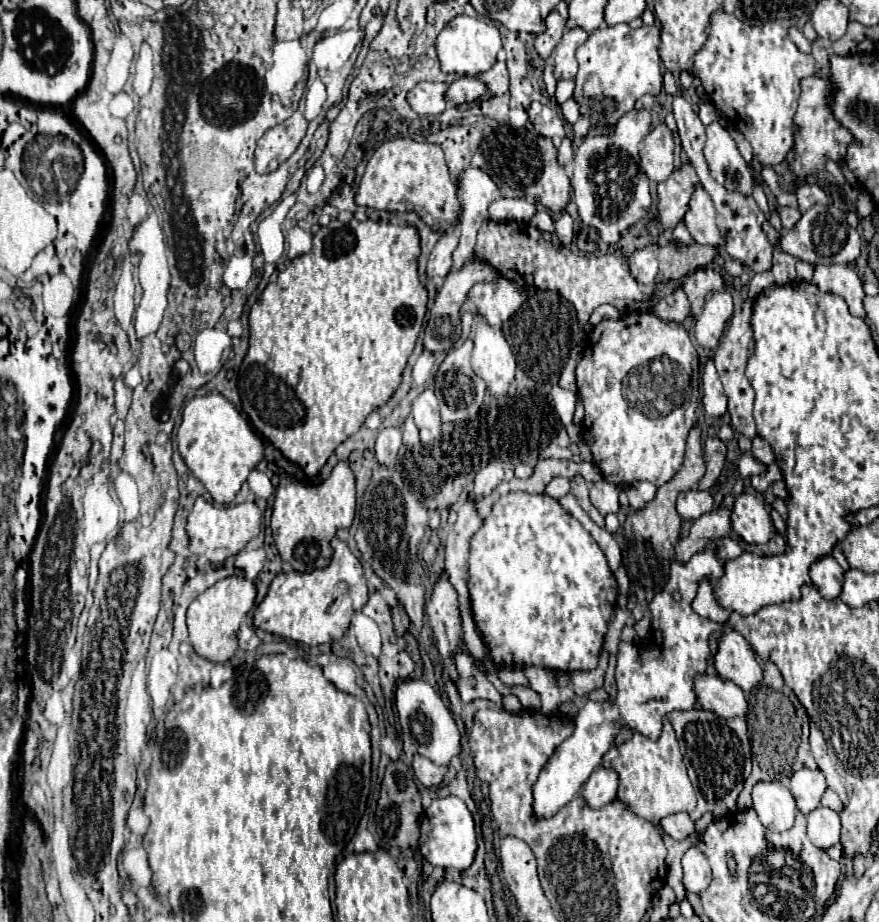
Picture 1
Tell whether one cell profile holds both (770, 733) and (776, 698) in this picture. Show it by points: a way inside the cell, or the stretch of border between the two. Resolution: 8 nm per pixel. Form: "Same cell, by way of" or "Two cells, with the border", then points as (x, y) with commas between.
Same cell, by way of (773, 730)

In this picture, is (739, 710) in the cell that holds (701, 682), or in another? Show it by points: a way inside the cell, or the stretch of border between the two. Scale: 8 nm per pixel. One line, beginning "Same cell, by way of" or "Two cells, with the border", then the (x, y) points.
Same cell, by way of (739, 708)

